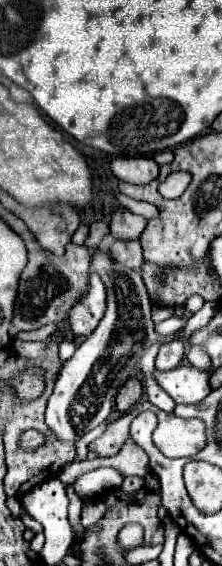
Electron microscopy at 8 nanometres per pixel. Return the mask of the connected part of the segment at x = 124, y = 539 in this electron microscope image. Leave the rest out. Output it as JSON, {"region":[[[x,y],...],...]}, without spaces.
{"region":[[[126,524],[118,534],[118,542],[126,550],[140,546],[140,542],[142,542],[142,526],[140,524]]]}

